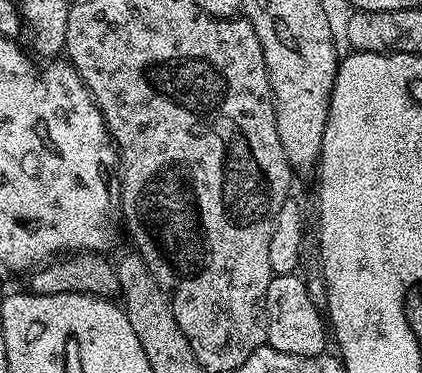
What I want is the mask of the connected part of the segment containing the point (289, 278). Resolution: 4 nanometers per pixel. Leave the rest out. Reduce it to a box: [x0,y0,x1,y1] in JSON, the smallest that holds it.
[264,273,330,357]

